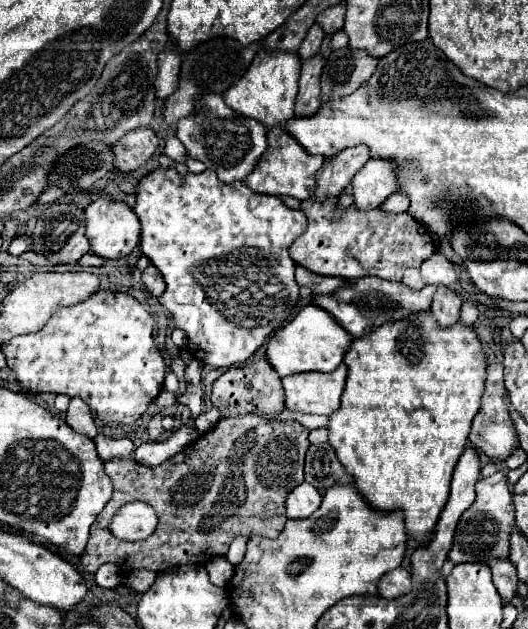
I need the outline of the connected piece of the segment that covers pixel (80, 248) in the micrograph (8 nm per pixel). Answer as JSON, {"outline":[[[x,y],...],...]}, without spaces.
{"outline":[[[53,203],[47,205],[35,225],[31,235],[31,251],[41,253],[55,265],[77,263],[85,253],[89,253],[89,241],[85,237],[85,223],[83,223],[83,209],[73,203]]]}

